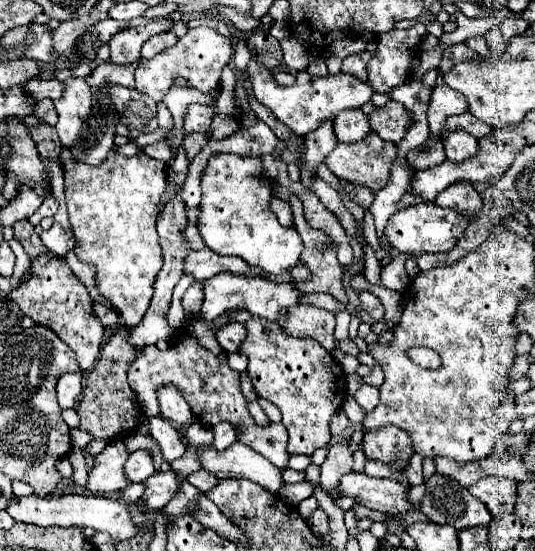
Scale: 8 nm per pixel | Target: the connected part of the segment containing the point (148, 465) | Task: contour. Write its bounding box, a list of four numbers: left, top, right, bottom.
[125,449,155,483]

